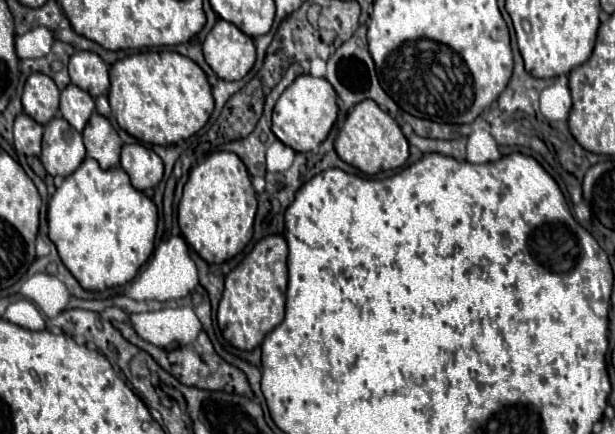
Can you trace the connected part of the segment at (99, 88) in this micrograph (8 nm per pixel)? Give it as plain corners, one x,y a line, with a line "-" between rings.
74,52
68,64
70,80
78,88
88,92
93,98
106,94
110,88
109,67
94,52

